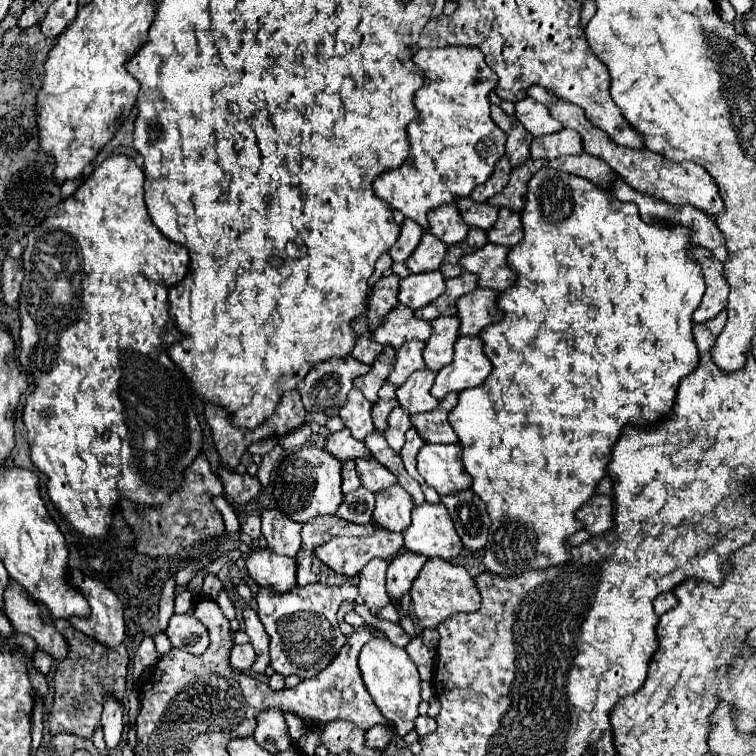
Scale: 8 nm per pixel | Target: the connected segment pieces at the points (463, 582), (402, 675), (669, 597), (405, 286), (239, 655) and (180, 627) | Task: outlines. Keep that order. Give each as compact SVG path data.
M439 557L427 559L427 563L423 565L421 573L417 575L411 587L411 599L413 599L413 611L417 621L427 629L435 629L441 621L451 617L453 613L471 613L481 605L481 597L473 577L463 567L453 565Z
M371 639L369 643L363 645L359 653L359 669L363 683L383 713L383 717L395 727L395 733L405 737L413 727L417 719L417 705L421 701L421 687L419 687L419 673L415 663L409 659L405 649L399 649L391 645L391 641L381 641L381 639Z
M661 593L659 597L655 597L655 601L653 601L653 605L655 605L655 609L657 609L657 613L659 615L663 615L667 609L671 609L671 607L675 607L677 605L677 601L675 601L675 597L673 597L673 593Z
M439 271L419 273L419 275L411 275L407 279L401 279L397 299L399 299L399 303L403 303L415 311L415 309L421 309L427 303L435 301L443 291L445 291L445 279Z
M249 643L233 647L233 651L231 651L231 667L235 671L249 673L253 663L255 663L255 651L253 651L253 647Z
M173 615L169 627L165 631L173 647L183 649L191 655L201 655L207 651L209 645L209 631L207 627L193 615Z

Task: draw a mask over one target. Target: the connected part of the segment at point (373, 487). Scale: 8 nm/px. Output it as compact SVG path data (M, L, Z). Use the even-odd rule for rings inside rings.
M359 459L355 463L357 463L357 475L361 479L361 485L371 493L379 493L381 489L387 489L397 483L397 477L387 467L379 465L379 461L375 459Z

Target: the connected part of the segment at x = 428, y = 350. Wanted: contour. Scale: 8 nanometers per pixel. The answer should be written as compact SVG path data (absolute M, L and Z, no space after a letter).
M437 317L433 323L433 333L425 343L423 359L427 369L439 373L453 359L453 345L457 341L459 319L457 317Z

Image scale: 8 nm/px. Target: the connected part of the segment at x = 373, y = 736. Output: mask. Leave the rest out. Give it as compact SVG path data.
M381 725L381 727L371 727L371 729L365 733L365 745L383 751L385 745L391 741L391 737L393 737L393 731L387 731L383 725Z

